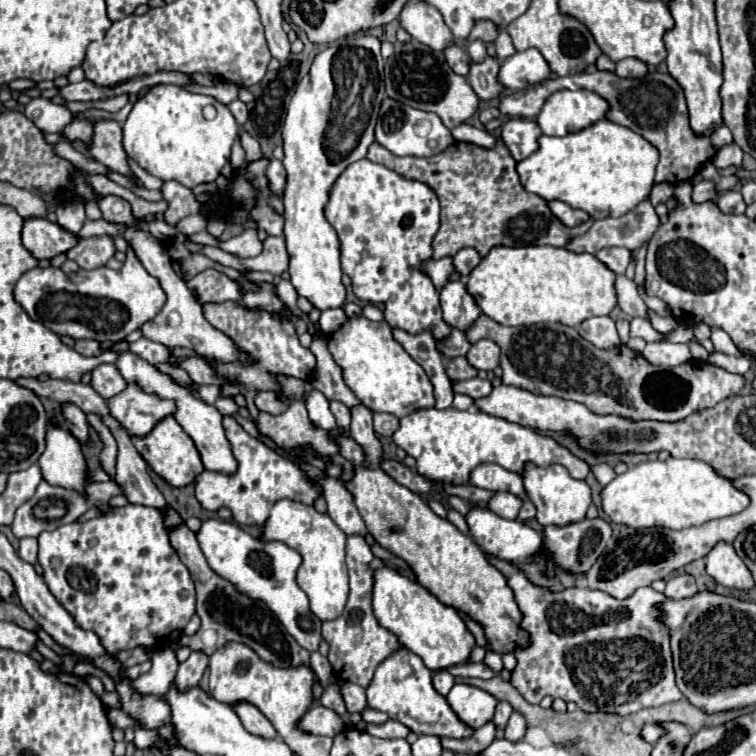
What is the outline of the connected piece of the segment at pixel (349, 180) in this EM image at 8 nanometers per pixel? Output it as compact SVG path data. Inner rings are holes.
M367 158L363 160L357 160L353 164L349 164L341 176L335 180L335 184L331 186L331 192L329 192L329 202L325 204L325 218L329 220L329 224L335 228L337 236L339 236L339 242L341 242L341 270L351 278L351 284L353 284L353 292L359 300L363 302L371 302L371 304L377 304L377 306L383 306L383 314L385 314L385 322L391 326L391 328L401 328L409 334L419 334L423 330L433 330L435 338L441 340L445 338L451 328L441 320L441 308L439 308L439 300L437 300L437 290L435 286L431 284L431 280L419 270L421 262L423 260L429 260L431 258L431 242L433 242L433 236L437 234L437 228L439 228L439 200L435 196L435 192L427 186L427 184L421 184L417 180L405 180L403 176L397 176L393 170L377 164L377 162L371 162Z

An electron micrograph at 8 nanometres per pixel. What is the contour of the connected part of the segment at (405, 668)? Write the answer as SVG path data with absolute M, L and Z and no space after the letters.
M405 648L395 650L377 666L365 692L369 708L389 714L391 720L405 724L415 734L437 734L447 738L469 738L469 734L473 734L469 726L461 724L447 700L435 692L431 684L431 672L425 668L425 664L421 664L413 652L405 652Z

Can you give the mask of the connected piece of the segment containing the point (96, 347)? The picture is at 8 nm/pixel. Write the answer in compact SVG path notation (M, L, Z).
M75 340L75 350L83 356L99 356L103 352L101 342L97 340Z

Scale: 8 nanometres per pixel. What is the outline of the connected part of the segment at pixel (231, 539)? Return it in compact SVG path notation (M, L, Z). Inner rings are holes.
M205 520L197 532L203 554L215 574L225 578L235 586L237 592L251 600L261 600L279 618L285 630L309 652L315 652L321 640L321 620L309 610L307 594L297 586L297 568L301 566L301 554L283 542L263 542L253 538L237 524L221 520ZM269 566L269 574L265 572Z

